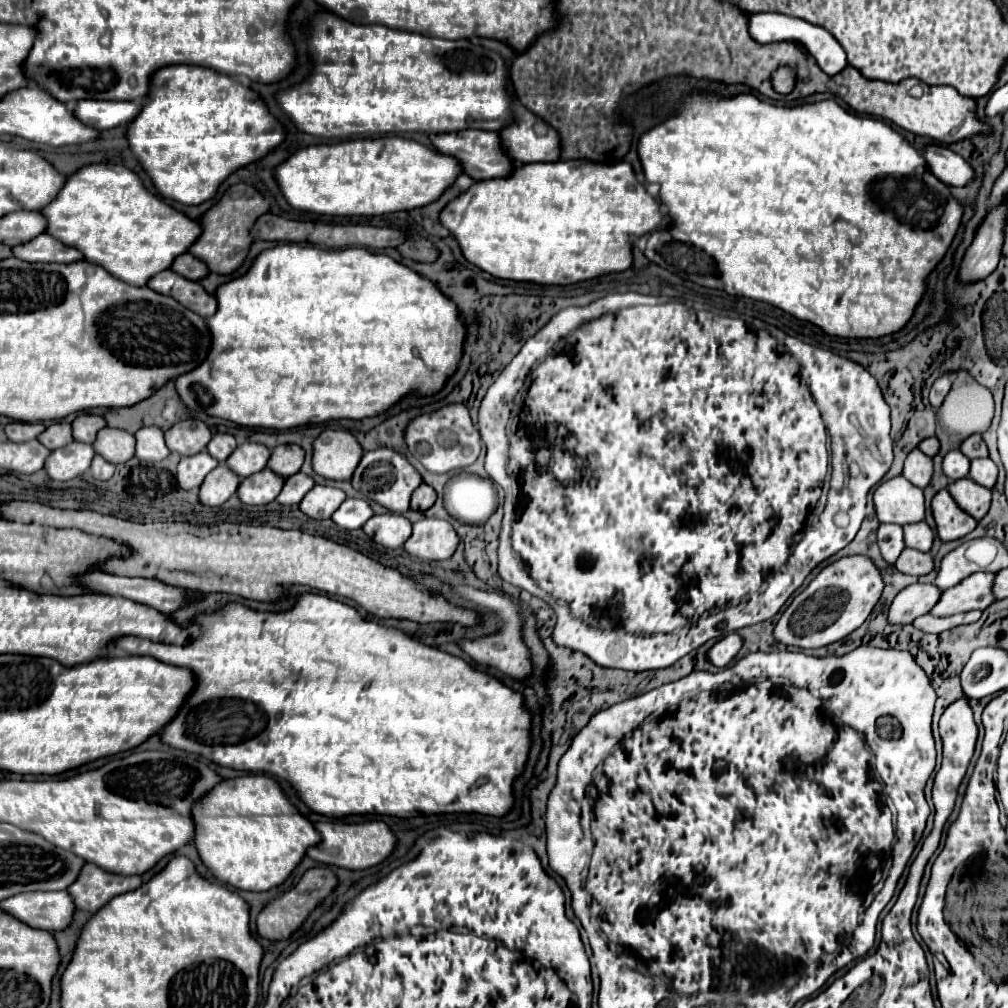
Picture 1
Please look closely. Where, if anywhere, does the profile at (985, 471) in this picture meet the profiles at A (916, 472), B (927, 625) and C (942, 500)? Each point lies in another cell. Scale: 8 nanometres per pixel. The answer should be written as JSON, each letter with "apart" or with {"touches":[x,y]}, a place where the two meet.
{"A":"apart","B":"apart","C":"apart"}

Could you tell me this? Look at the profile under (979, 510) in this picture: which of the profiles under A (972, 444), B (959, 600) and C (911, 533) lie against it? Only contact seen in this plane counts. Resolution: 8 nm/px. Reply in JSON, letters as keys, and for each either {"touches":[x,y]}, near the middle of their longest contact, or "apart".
{"A":"apart","B":"apart","C":"apart"}

